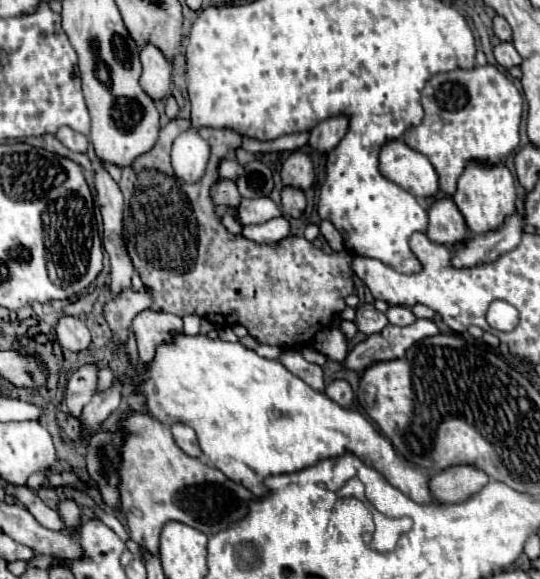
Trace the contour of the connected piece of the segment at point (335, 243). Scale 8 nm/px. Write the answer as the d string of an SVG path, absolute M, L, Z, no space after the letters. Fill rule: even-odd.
M323 220L319 227L321 235L325 238L333 251L337 252L344 249L342 235L329 220Z

